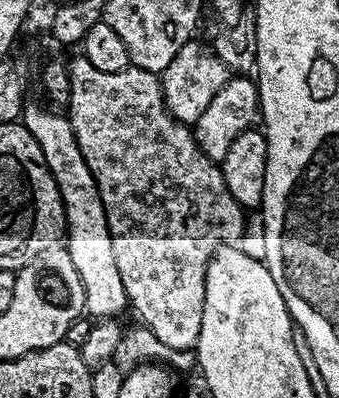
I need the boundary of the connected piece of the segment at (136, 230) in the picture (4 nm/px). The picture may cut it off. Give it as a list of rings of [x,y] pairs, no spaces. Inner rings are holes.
[[[82,57],[70,60],[67,72],[71,82],[71,96],[66,110],[73,125],[73,133],[77,137],[77,145],[81,145],[81,157],[85,157],[85,165],[89,165],[89,173],[93,173],[93,181],[97,181],[97,189],[105,205],[105,217],[109,225],[109,233],[113,237],[113,254],[117,257],[117,269],[121,273],[121,285],[125,285],[130,310],[132,312],[135,310],[139,314],[138,322],[148,327],[166,350],[192,349],[199,342],[201,313],[205,313],[206,267],[220,246],[237,240],[235,238],[242,233],[245,208],[233,197],[233,193],[229,193],[222,166],[212,161],[197,145],[194,130],[188,124],[177,121],[167,111],[163,100],[163,84],[156,72],[129,66],[121,73],[101,73],[101,69],[93,69],[93,65],[89,65],[89,61]]]

